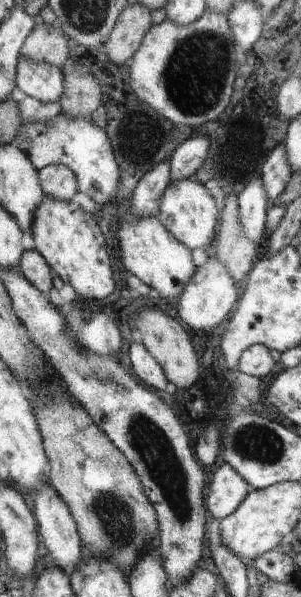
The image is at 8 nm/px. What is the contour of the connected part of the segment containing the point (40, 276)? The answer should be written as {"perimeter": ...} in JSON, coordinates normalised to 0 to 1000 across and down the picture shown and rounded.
{"perimeter":[[[103,409],[76,425],[76,436],[63,449],[73,452],[73,459],[93,466],[93,472],[106,472],[150,494],[179,482],[173,476],[173,449],[159,442],[159,436]]]}

